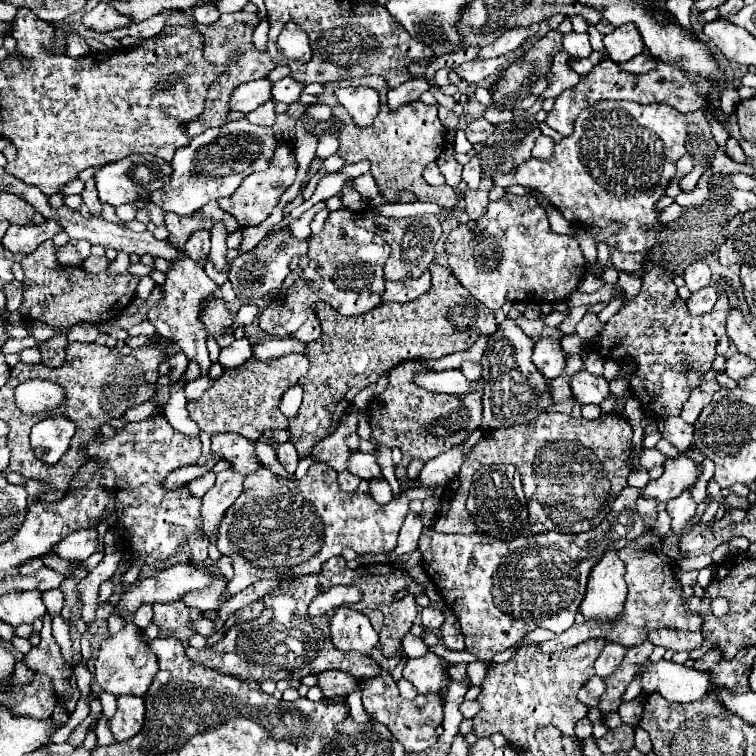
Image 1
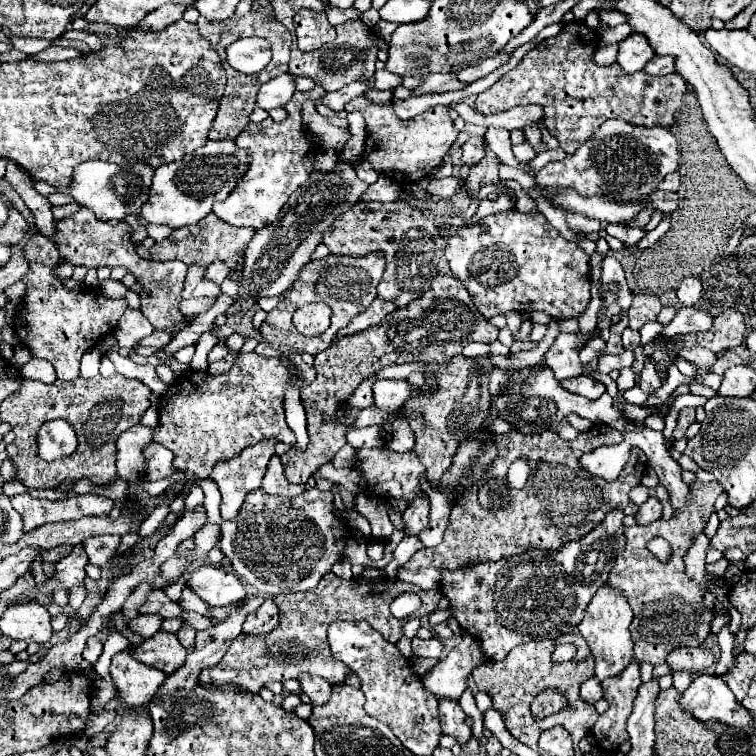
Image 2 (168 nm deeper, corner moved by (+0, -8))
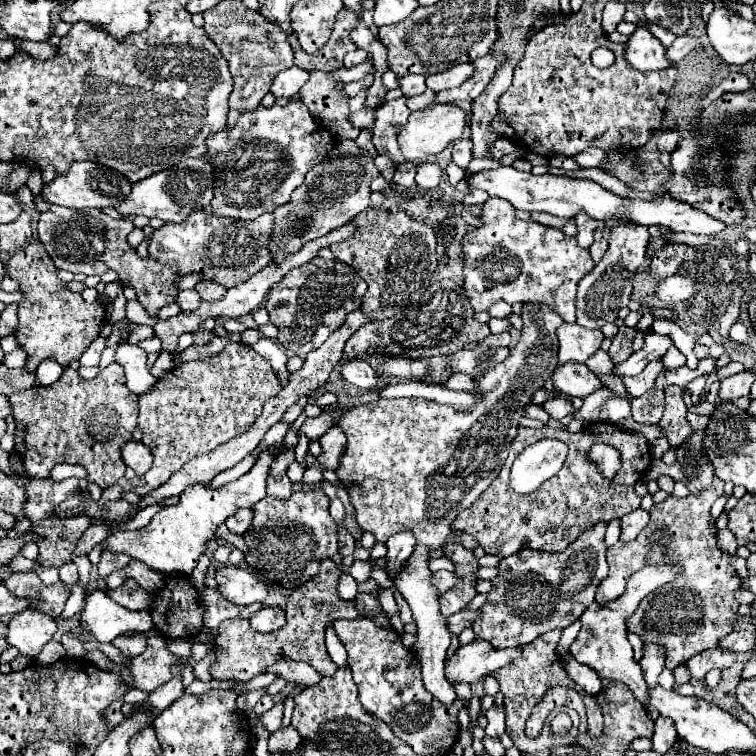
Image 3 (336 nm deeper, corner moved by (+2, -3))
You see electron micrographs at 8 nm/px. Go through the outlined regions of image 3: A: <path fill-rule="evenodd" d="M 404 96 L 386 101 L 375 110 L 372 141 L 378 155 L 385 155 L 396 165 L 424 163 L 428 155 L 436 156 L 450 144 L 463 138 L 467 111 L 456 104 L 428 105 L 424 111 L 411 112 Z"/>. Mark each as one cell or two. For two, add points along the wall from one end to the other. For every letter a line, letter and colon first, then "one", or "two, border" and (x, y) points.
A: two, border (412, 112), (397, 132), (397, 144), (401, 155), (407, 163)

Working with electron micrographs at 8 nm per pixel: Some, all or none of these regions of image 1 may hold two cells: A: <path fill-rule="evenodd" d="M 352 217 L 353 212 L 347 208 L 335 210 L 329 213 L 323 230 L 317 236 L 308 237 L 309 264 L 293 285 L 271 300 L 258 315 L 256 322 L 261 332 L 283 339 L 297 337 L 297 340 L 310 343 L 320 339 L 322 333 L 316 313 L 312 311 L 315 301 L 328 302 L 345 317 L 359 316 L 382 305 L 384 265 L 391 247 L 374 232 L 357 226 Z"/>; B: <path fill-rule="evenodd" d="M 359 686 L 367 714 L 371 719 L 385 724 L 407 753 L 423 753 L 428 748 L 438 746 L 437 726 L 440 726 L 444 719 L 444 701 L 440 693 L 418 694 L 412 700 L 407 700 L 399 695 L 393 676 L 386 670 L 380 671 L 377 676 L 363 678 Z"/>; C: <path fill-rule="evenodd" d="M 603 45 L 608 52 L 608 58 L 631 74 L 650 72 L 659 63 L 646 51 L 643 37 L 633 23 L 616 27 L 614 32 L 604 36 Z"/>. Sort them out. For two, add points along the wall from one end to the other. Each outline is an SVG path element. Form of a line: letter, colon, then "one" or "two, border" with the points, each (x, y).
A: one
B: one
C: two, border (646, 51), (642, 51), (627, 61), (618, 63)

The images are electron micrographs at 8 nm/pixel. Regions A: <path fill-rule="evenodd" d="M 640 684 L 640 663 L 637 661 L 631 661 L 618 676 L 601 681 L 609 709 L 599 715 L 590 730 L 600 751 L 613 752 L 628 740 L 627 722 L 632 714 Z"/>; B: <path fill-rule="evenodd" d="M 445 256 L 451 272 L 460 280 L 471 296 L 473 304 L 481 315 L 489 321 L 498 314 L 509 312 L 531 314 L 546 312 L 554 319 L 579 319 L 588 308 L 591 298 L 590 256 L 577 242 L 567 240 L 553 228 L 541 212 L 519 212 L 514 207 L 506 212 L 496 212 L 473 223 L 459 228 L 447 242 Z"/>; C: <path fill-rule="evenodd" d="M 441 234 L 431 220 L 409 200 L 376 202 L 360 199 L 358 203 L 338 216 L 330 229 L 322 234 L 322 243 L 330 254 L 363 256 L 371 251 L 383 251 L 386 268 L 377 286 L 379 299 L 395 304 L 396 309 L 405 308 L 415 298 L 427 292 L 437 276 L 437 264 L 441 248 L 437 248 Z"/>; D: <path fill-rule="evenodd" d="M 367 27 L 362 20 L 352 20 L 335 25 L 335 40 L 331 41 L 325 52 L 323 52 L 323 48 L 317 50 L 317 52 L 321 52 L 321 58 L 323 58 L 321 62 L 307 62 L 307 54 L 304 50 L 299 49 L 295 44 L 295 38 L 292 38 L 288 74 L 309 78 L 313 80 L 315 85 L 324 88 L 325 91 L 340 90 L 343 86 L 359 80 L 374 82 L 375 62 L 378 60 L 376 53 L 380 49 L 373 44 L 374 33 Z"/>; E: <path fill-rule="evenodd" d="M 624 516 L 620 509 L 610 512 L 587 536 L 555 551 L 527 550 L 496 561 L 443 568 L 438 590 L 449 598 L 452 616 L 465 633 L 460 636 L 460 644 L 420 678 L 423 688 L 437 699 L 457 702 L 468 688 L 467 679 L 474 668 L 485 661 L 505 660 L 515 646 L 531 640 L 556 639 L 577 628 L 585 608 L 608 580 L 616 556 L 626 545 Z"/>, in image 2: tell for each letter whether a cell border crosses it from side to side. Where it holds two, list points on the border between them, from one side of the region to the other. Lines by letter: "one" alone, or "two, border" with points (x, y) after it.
A: one
B: one
C: one
D: one
E: two, border (465, 633), (468, 633), (478, 641), (479, 650), (486, 660)

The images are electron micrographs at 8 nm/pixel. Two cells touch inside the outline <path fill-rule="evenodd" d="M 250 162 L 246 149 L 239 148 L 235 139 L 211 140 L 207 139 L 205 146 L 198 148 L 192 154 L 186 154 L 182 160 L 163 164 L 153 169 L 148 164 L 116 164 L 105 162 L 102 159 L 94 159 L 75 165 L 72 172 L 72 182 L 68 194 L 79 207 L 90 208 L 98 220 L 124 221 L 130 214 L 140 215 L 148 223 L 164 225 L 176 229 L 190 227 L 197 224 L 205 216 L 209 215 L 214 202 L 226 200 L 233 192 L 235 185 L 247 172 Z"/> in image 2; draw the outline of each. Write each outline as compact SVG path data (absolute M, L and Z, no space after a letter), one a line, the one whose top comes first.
M207 139L205 146L186 154L182 160L155 169L148 200L141 207L140 216L148 223L172 229L197 224L210 214L214 202L228 198L247 172L249 162L249 153L239 148L235 139Z
M94 159L75 165L72 172L72 182L68 189L68 194L74 199L79 207L90 208L98 220L103 221L124 221L130 214L140 215L140 209L148 200L148 192L152 185L155 169L148 164L116 164L105 162L102 159Z

